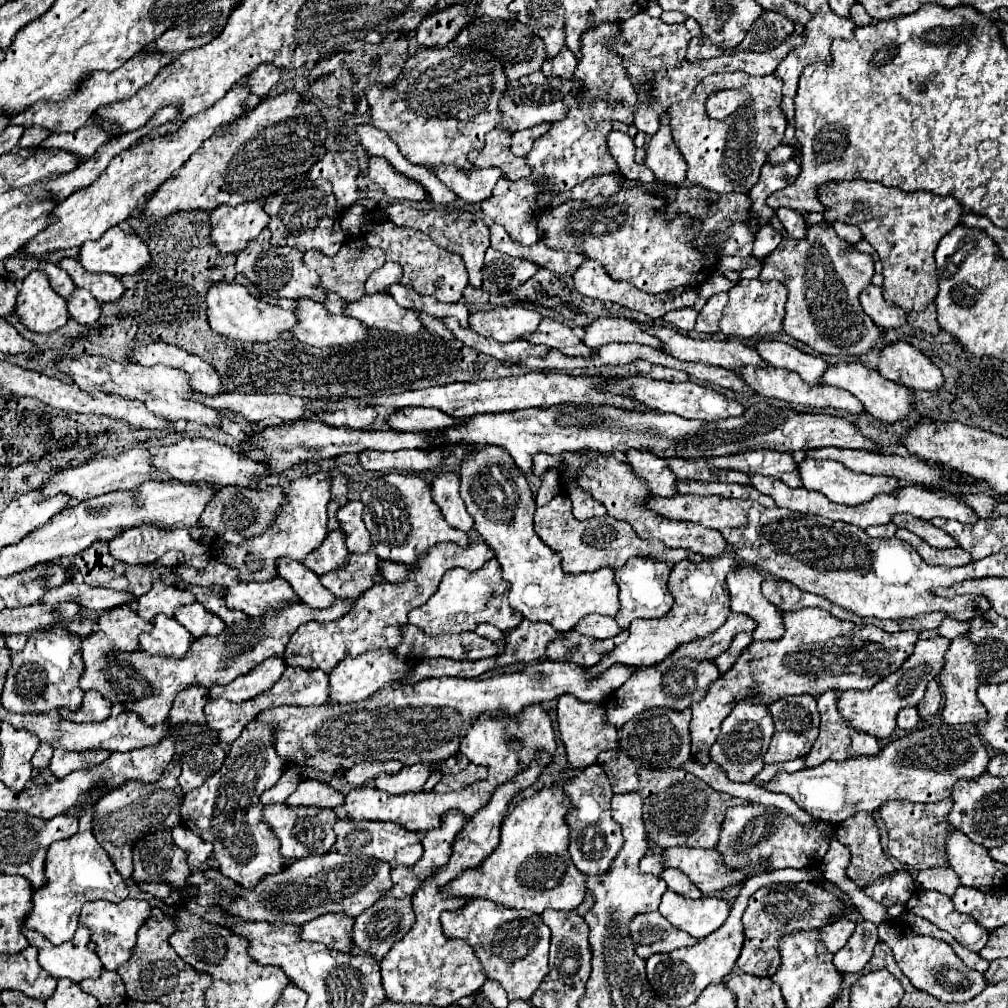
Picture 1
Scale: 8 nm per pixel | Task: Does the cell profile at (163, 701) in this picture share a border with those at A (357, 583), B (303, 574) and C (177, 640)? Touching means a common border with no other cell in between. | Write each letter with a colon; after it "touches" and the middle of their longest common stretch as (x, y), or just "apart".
A: touches (343, 600)
B: touches (316, 607)
C: touches (169, 656)

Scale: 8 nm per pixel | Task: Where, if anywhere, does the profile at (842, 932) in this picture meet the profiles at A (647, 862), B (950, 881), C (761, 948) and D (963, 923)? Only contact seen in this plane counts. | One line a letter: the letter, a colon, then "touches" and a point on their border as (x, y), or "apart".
A: apart
B: apart
C: touches (834, 920)
D: apart

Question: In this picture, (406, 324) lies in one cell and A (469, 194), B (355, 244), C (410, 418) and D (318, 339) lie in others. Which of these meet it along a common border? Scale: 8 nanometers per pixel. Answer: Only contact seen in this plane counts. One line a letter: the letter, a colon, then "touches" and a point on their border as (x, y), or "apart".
A: apart
B: touches (343, 298)
C: apart
D: touches (345, 315)

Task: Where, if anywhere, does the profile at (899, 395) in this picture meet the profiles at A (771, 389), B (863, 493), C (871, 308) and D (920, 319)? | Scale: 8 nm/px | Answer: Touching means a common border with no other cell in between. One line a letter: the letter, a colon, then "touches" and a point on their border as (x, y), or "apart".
A: touches (848, 392)
B: apart
C: apart
D: apart

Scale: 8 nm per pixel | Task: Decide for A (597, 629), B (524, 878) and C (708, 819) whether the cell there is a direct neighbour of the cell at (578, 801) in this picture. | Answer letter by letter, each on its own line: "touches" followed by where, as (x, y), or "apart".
A: apart
B: touches (568, 830)
C: touches (607, 777)

